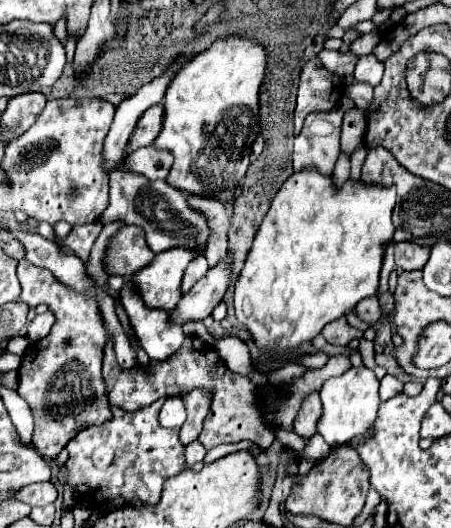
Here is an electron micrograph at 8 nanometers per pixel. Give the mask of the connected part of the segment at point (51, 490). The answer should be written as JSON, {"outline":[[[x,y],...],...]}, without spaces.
{"outline":[[[51,481],[31,483],[29,487],[21,487],[21,491],[17,491],[17,501],[29,503],[29,505],[49,505],[55,499],[57,499],[57,489]]]}

